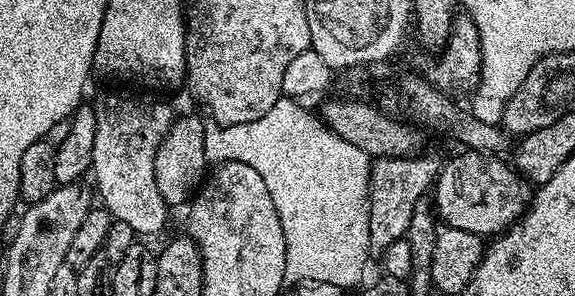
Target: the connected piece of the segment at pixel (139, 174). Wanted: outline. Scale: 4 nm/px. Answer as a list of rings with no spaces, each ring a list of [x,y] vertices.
[[[104,94],[94,102],[98,132],[94,134],[94,156],[92,157],[91,177],[96,177],[94,190],[104,197],[103,209],[112,215],[115,221],[130,224],[138,236],[156,234],[168,222],[170,207],[158,192],[154,176],[155,154],[174,121],[174,113],[164,102],[139,102],[136,98],[127,98],[124,94]]]

